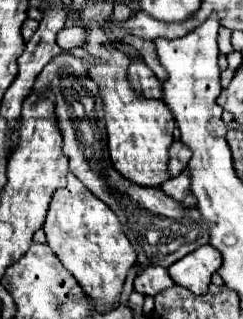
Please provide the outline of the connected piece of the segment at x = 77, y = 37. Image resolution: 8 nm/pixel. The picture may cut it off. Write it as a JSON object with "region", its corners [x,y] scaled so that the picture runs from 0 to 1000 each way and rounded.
{"region":[[[333,85],[263,88],[230,116],[230,135],[263,157],[337,147],[362,129],[354,94]]]}

